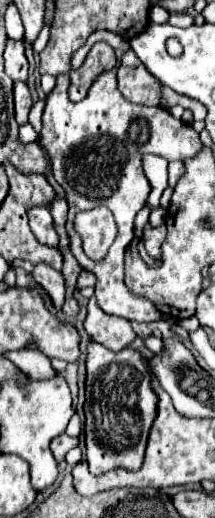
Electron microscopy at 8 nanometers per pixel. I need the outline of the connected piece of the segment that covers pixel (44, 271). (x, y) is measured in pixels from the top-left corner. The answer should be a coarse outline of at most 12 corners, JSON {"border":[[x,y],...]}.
{"border":[[44,262],[32,278],[50,294],[54,306],[64,302],[64,276]]}

